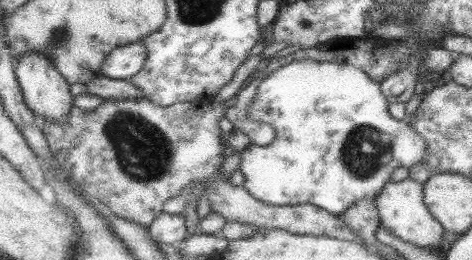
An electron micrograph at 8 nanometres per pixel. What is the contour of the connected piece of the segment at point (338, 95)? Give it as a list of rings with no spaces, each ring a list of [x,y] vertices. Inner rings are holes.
[[[302,59],[279,65],[271,74],[266,75],[259,82],[255,94],[253,94],[253,100],[251,100],[251,104],[249,104],[247,109],[246,116],[251,121],[271,125],[275,130],[275,138],[268,145],[258,147],[249,144],[243,151],[237,153],[239,159],[238,171],[243,176],[243,189],[251,197],[267,205],[293,206],[309,204],[337,216],[344,209],[351,206],[353,202],[359,201],[359,199],[375,199],[375,196],[381,191],[381,187],[388,183],[390,174],[396,167],[406,167],[409,170],[411,165],[415,165],[420,161],[423,162],[423,155],[425,155],[426,151],[425,141],[408,123],[396,121],[390,116],[387,100],[383,97],[379,84],[375,83],[375,80],[369,79],[369,75],[365,71],[357,69],[357,67],[351,67],[351,65],[345,63],[335,63],[327,59]]]

